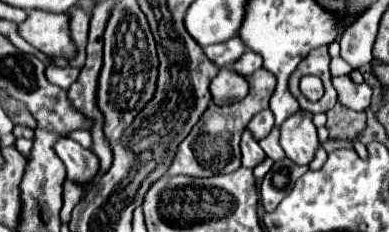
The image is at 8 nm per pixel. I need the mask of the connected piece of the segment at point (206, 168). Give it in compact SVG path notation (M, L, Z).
M257 69L253 75L247 77L249 83L249 95L237 103L231 105L209 105L203 117L197 121L197 125L191 129L191 133L185 137L185 141L179 145L173 165L169 167L167 175L191 175L191 177L213 177L213 175L227 175L241 167L241 149L239 139L249 123L249 119L269 109L269 99L275 91L275 75L267 69Z

